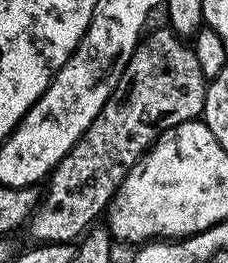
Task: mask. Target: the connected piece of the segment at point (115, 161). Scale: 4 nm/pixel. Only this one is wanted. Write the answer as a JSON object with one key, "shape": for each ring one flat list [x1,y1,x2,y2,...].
{"shape":[[169,29,152,31,139,42,137,49,126,63,125,71,118,78,109,101,100,109,92,125,88,125,82,138,59,161,45,180,44,190,28,220,30,235,39,244,74,243,97,220,94,218,98,214,101,216,107,210,128,172,150,148,154,147,158,139,182,122,197,120,201,116,208,80,200,71,191,44,183,36,176,35]]}

